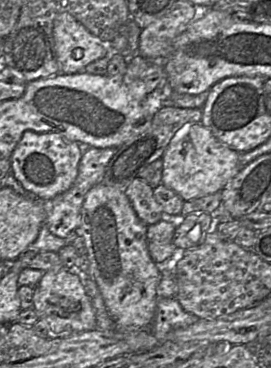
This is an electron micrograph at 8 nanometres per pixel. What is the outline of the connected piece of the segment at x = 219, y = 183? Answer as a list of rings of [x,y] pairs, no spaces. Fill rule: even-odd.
[[[201,122],[185,124],[177,131],[165,150],[162,160],[162,184],[178,193],[184,201],[221,192],[242,168],[239,153],[217,139]],[[186,129],[188,129],[187,135],[184,134]]]

